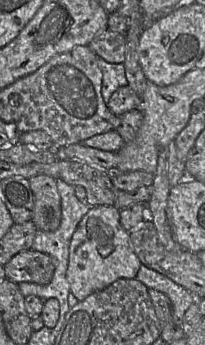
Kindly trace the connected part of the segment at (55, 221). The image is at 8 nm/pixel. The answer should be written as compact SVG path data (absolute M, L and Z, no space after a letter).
M43 174L33 176L28 181L34 195L32 222L38 230L56 230L62 218L56 179Z

